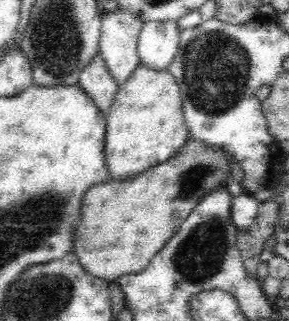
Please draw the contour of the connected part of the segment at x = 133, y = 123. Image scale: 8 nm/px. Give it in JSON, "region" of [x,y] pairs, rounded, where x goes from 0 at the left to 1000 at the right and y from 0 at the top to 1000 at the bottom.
{"region":[[[488,196],[446,246],[412,265],[391,333],[370,346],[363,439],[363,508],[384,533],[384,558],[453,558],[592,495],[592,483],[654,439],[626,271],[585,215],[529,215]]]}

